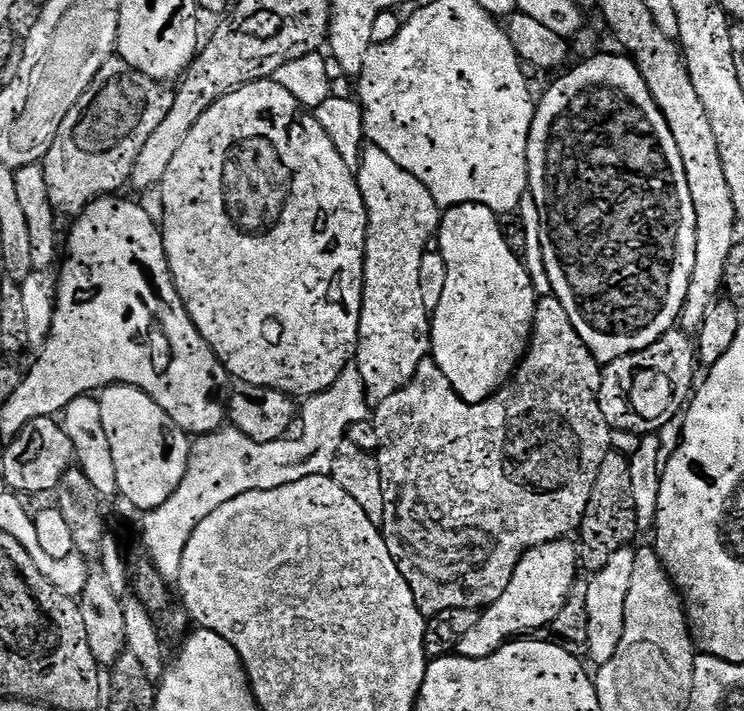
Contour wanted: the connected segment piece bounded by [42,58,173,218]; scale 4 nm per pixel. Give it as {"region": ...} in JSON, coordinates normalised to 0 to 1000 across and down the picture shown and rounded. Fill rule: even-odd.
{"region":[[[160,82],[144,84],[126,104],[126,115],[105,138],[99,155],[89,160],[89,172],[83,172],[83,183],[78,183],[78,194],[73,194],[73,205],[59,218],[56,226],[62,245],[62,269],[67,273],[70,293],[78,301],[86,298],[91,307],[101,307],[116,295],[133,276],[149,276],[160,271],[161,263],[171,260],[176,250],[176,239],[185,222],[185,211],[196,205],[196,194],[207,188],[218,166],[228,160],[233,125],[224,117],[202,110],[180,93]]]}

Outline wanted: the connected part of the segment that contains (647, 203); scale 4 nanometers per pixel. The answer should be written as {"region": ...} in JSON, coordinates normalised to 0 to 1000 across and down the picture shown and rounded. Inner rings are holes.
{"region":[[[839,76],[806,77],[792,77],[776,96],[765,94],[753,104],[759,107],[750,108],[733,127],[731,136],[724,136],[718,172],[712,177],[707,222],[710,267],[723,290],[728,363],[734,368],[734,385],[739,391],[742,415],[750,419],[750,425],[755,425],[755,430],[761,430],[761,442],[766,442],[772,464],[777,464],[782,481],[793,491],[797,504],[806,508],[808,513],[815,513],[837,501],[868,492],[868,487],[884,481],[884,475],[910,460],[914,437],[922,425],[922,408],[927,408],[927,391],[933,385],[935,302],[933,283],[927,280],[927,262],[922,257],[922,239],[917,233],[917,217],[911,217],[911,200],[906,200],[906,188],[901,188],[901,177],[890,155],[884,155],[858,93]]]}

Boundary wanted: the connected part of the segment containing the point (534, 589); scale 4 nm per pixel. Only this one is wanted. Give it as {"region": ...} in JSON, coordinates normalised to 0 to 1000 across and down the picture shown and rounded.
{"region":[[[759,757],[718,768],[699,786],[691,802],[691,813],[685,813],[685,824],[680,824],[675,841],[645,861],[642,876],[622,895],[621,903],[616,903],[613,917],[638,928],[653,925],[690,897],[719,890],[715,889],[719,883],[735,885],[742,872],[750,869],[750,858],[755,858],[777,814],[777,771],[766,761]]]}

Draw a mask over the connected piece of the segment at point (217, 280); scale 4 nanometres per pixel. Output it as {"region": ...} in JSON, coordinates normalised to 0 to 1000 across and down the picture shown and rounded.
{"region":[[[370,110],[324,118],[320,127],[293,138],[293,143],[280,150],[277,160],[261,172],[261,183],[245,194],[245,207],[239,217],[234,217],[214,264],[222,290],[218,316],[220,350],[231,395],[250,430],[250,442],[255,442],[255,453],[261,453],[266,470],[277,475],[282,492],[288,492],[308,530],[325,540],[384,551],[394,560],[426,557],[429,551],[449,543],[449,537],[454,537],[454,526],[460,526],[460,520],[474,511],[478,485],[484,482],[484,437],[489,423],[489,342],[495,333],[495,302],[478,243],[470,239],[470,233],[465,233],[465,228],[460,228],[460,217],[454,217],[449,200],[444,200],[444,188],[433,183],[423,162],[410,155],[401,138],[390,132],[390,127],[374,121]]]}

